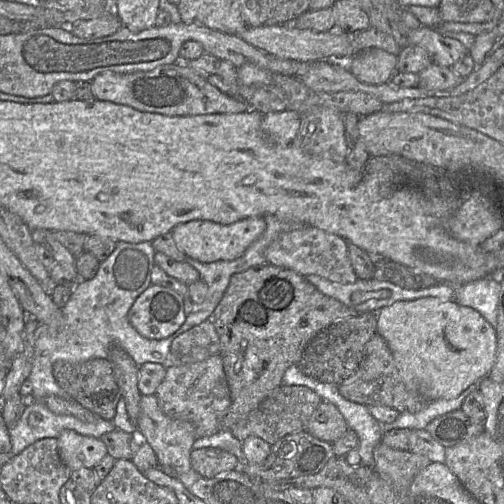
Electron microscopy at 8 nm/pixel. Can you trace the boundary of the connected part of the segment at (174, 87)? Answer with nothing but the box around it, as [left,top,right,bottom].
[91,64,249,116]

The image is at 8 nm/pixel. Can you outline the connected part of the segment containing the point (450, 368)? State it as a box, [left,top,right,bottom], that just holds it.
[376,297,497,401]

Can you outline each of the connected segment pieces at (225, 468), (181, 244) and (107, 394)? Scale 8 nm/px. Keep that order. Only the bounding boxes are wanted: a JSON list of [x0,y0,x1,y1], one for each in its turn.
[[190,448,240,478],[171,216,265,263],[53,358,122,420]]

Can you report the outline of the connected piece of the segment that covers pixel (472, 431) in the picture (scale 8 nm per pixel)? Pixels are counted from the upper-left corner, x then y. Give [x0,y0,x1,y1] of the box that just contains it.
[425,408,485,448]

